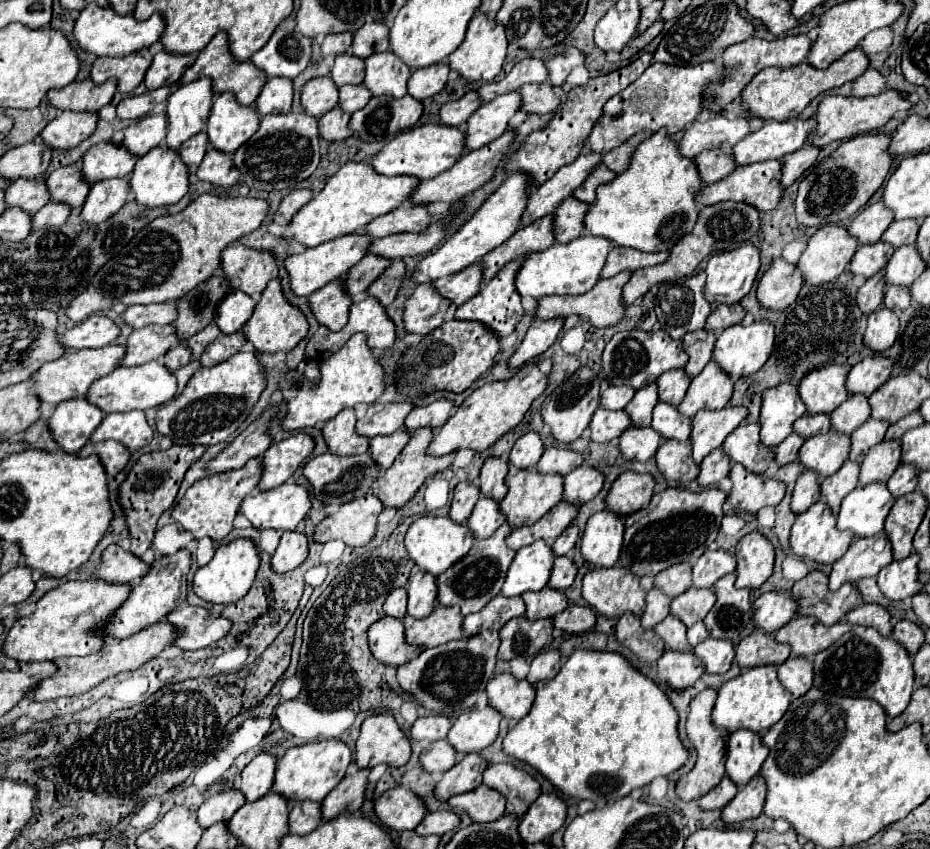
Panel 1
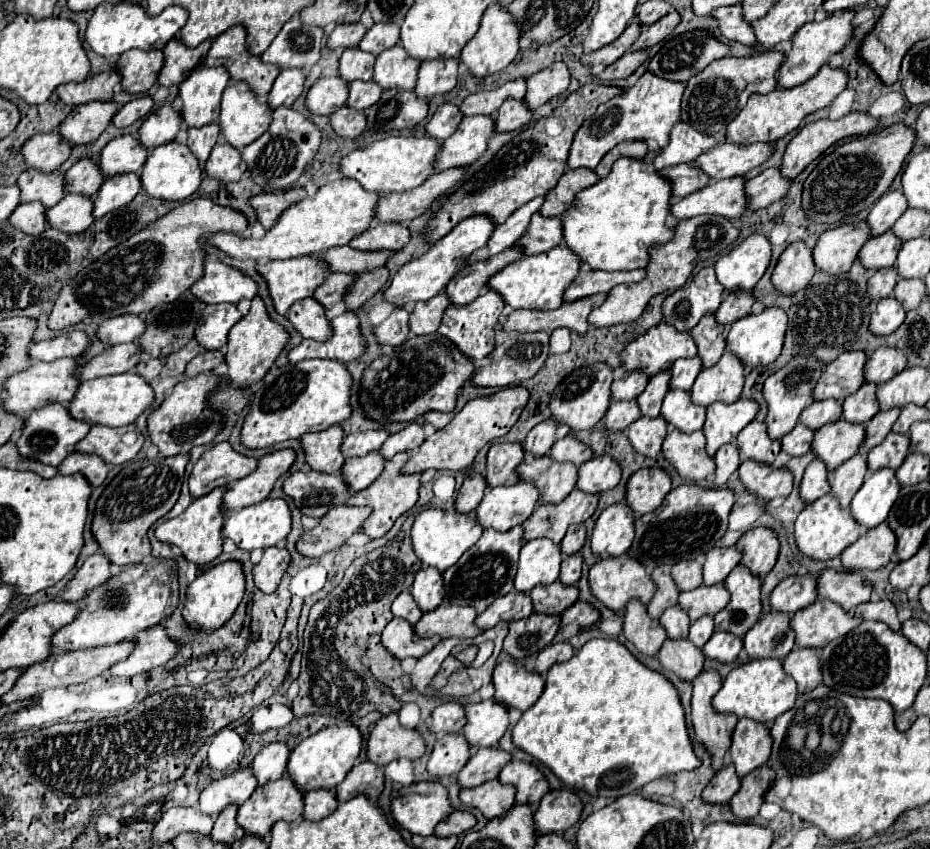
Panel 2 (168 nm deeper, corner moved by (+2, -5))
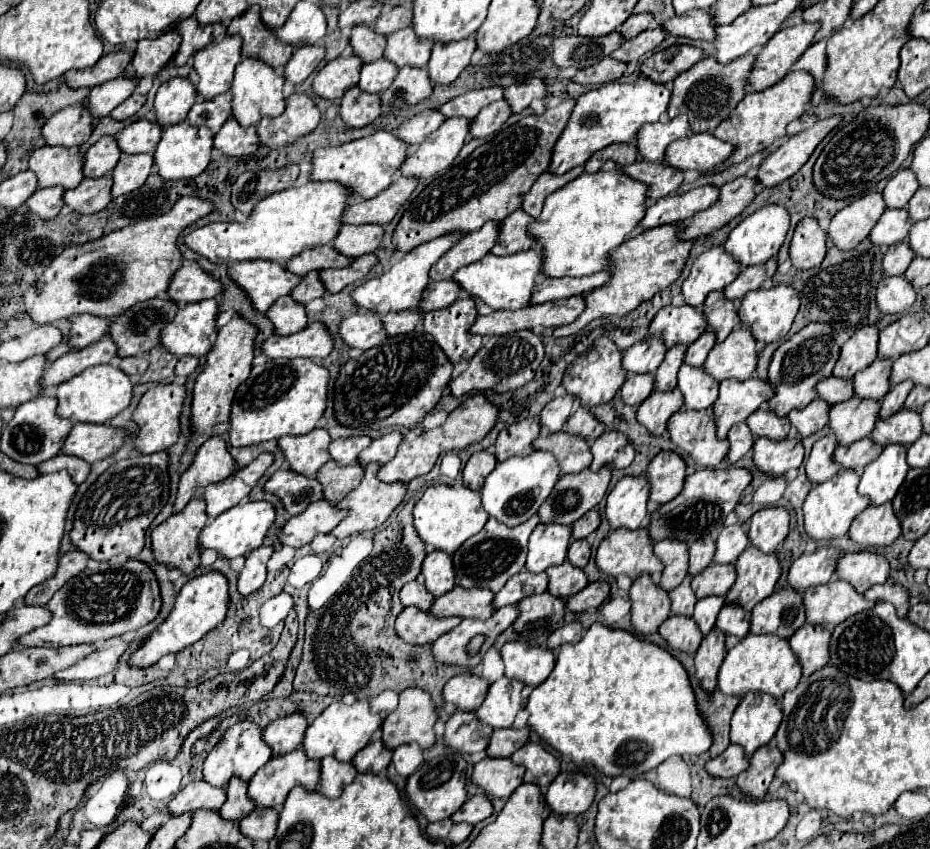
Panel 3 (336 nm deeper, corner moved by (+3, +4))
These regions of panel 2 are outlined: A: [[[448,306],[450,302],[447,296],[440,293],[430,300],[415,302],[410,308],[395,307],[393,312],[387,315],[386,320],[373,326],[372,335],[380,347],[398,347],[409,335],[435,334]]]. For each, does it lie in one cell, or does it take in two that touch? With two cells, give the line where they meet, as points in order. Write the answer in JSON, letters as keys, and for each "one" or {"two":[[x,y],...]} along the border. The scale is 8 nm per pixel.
{"A":{"two":[[410,308],[406,319],[406,326],[411,334]]}}

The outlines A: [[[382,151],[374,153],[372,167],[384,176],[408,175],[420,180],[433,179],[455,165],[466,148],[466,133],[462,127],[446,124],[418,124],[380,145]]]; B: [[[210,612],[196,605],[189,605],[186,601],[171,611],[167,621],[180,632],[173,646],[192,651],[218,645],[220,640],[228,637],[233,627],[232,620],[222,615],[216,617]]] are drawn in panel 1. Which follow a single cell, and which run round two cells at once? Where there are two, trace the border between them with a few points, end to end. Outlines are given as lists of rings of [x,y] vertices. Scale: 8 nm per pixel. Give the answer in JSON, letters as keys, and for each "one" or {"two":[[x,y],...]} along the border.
{"A":"one","B":"one"}

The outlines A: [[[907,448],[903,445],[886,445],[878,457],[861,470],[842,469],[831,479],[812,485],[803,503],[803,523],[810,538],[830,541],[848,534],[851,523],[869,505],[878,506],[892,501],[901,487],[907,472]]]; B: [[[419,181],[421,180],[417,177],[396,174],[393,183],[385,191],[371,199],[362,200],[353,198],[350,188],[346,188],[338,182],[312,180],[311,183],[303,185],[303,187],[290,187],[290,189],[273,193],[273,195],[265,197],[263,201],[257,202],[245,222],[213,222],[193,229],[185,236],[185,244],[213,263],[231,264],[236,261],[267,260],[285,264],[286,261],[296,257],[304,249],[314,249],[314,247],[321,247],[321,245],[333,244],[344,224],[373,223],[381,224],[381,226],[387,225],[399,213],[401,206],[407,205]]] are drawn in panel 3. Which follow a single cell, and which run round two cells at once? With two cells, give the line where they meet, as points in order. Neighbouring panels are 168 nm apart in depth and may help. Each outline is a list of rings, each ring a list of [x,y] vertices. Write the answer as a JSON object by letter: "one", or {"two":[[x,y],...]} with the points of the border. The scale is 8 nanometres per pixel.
{"A":{"two":[[861,470],[857,489],[868,499],[870,504]]},"B":{"two":[[354,198],[349,202],[344,211],[342,217],[343,224]]}}

